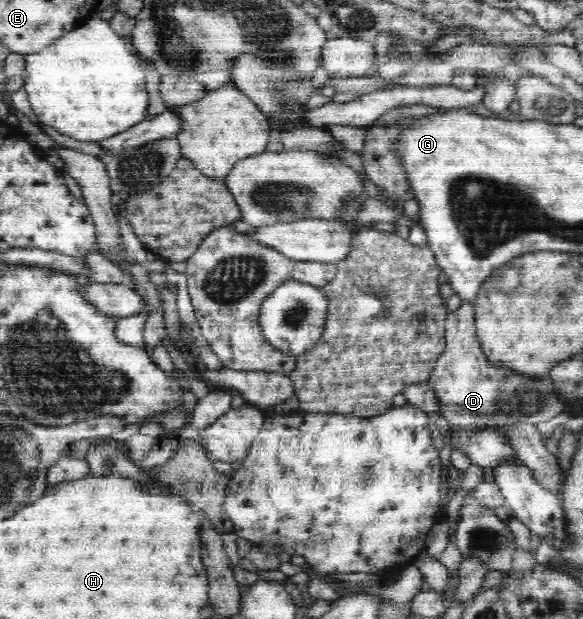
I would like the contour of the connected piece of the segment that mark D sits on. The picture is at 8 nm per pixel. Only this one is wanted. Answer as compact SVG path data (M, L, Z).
M462 302L459 309L447 314L444 328L445 349L426 381L443 407L437 419L450 426L450 432L522 423L536 426L564 412L566 400L556 391L550 376L533 378L489 363L477 341L474 302Z

